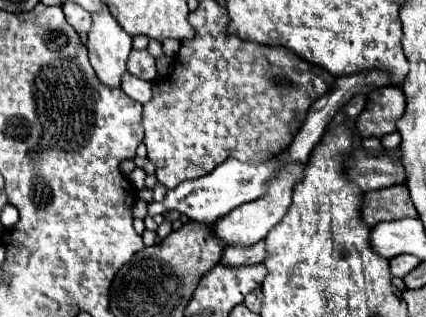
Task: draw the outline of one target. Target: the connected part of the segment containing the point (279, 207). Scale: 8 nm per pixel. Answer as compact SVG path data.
M291 166L285 172L281 172L277 178L271 180L269 190L263 198L253 200L249 204L241 204L241 208L235 208L233 212L229 212L229 216L223 216L221 220L217 220L217 224L213 224L213 234L223 240L227 246L251 246L261 242L271 228L275 228L275 224L279 224L283 220L283 216L287 214L289 206L291 206L291 190L293 184L297 184L303 178L303 166Z

